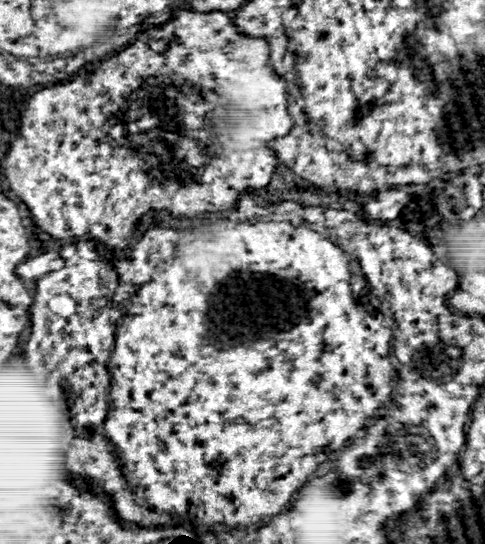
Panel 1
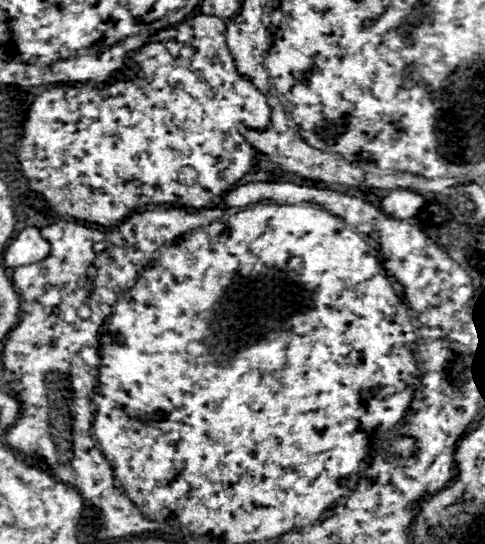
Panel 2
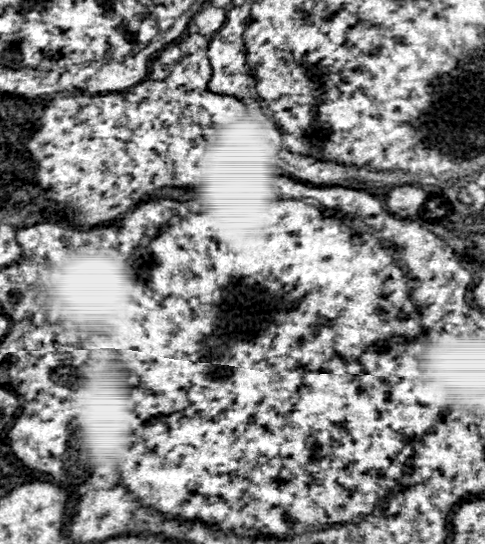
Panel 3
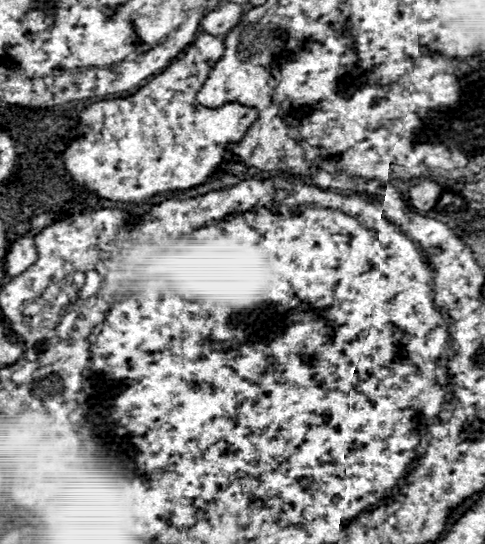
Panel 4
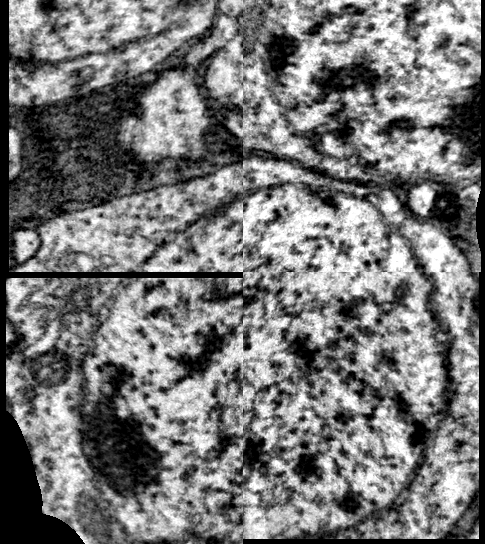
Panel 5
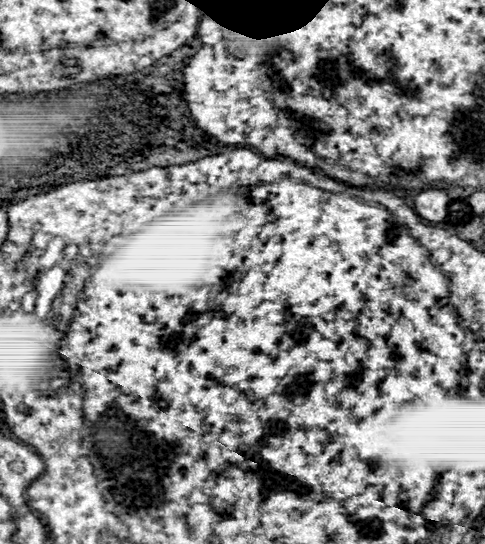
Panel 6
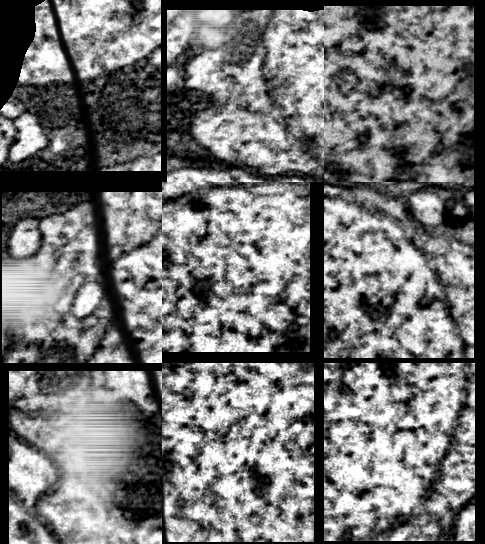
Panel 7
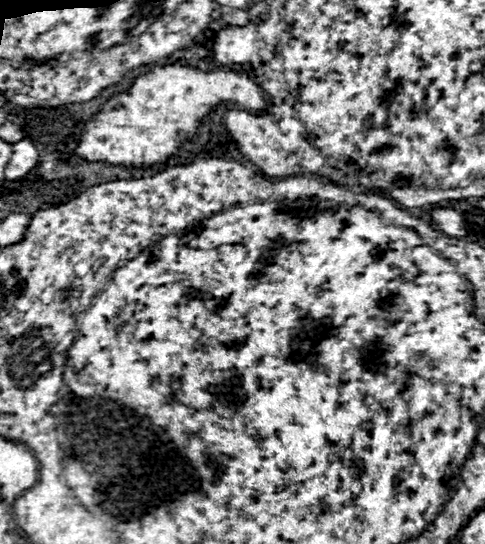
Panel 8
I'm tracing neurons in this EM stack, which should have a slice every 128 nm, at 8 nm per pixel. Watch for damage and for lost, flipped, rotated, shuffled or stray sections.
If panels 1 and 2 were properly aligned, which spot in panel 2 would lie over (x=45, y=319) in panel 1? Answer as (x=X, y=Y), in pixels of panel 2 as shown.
(x=31, y=318)

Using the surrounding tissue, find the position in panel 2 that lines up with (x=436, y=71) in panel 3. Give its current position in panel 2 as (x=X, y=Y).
(x=450, y=76)

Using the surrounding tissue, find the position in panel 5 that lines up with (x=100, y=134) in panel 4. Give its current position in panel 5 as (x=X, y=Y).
(x=105, y=126)

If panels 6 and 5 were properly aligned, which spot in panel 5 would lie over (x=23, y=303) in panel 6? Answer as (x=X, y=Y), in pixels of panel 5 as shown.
(x=46, y=311)

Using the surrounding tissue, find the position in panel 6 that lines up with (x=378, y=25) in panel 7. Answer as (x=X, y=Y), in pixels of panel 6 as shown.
(x=375, y=17)

